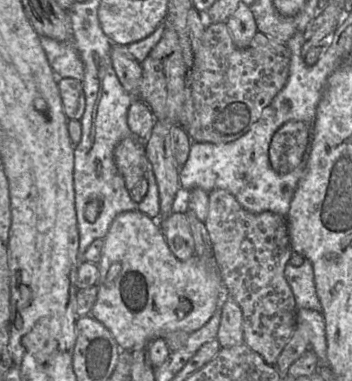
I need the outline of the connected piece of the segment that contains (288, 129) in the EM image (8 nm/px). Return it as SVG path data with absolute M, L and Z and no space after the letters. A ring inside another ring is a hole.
M289 121L273 135L269 145L269 162L281 175L293 171L303 160L310 147L311 129L302 121Z

